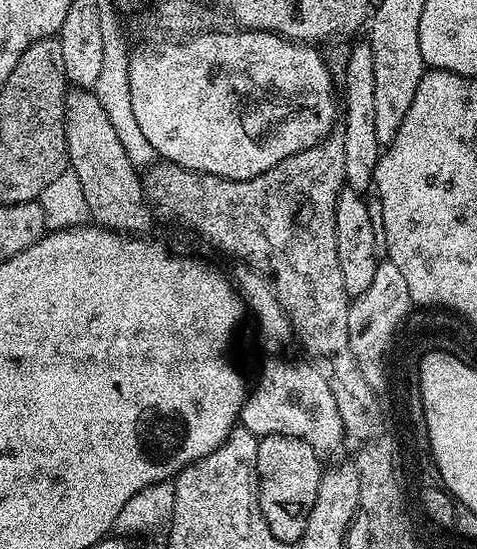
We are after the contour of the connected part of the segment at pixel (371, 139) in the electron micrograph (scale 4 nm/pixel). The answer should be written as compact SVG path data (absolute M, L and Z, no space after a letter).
M366 43L356 46L346 61L346 105L344 101L340 131L344 135L346 185L357 193L365 194L366 188L371 188L380 156L380 146L376 139L376 75L372 68L372 51Z

